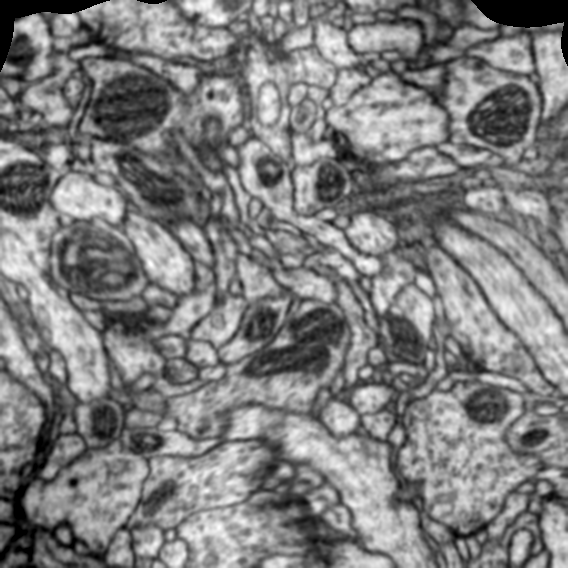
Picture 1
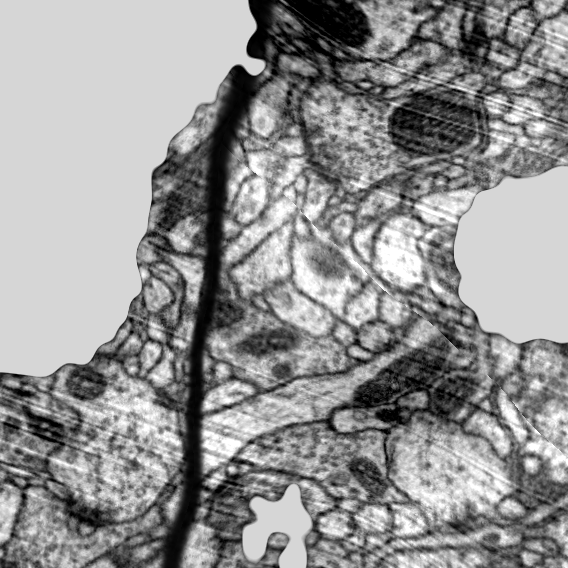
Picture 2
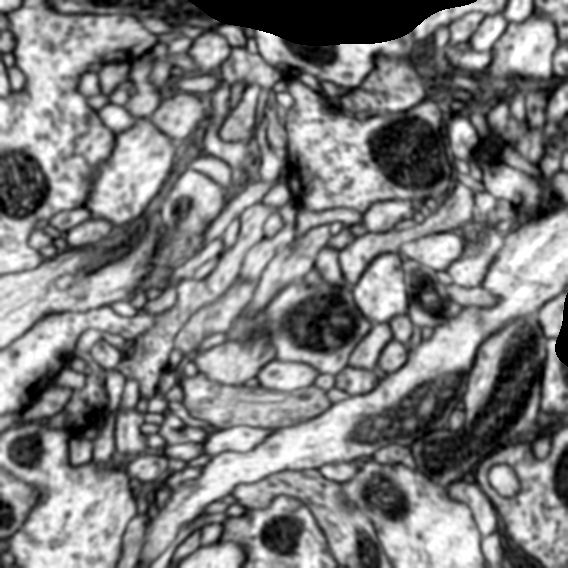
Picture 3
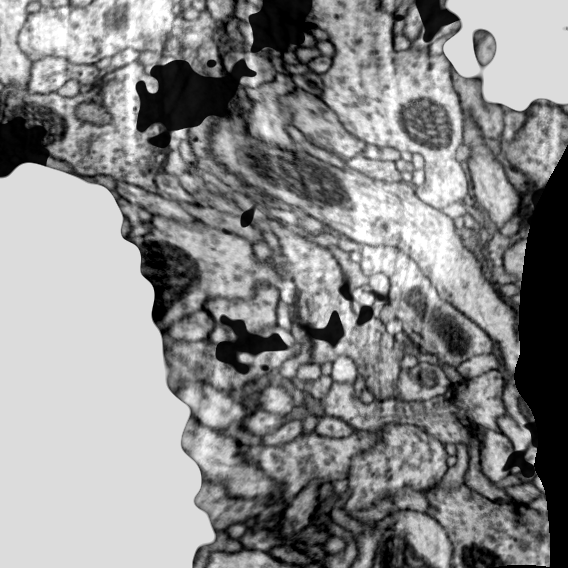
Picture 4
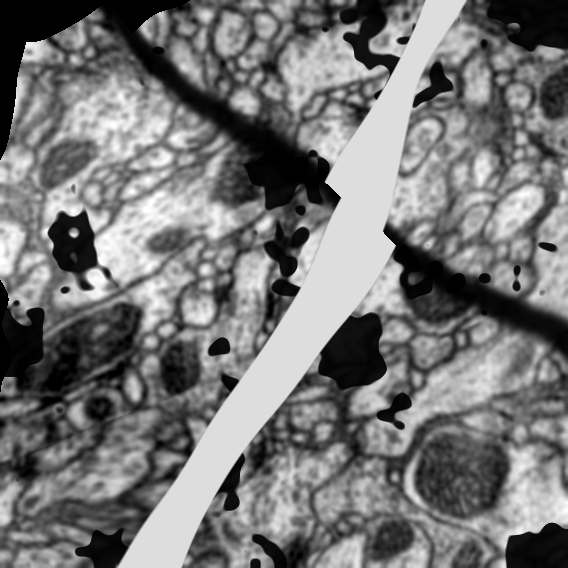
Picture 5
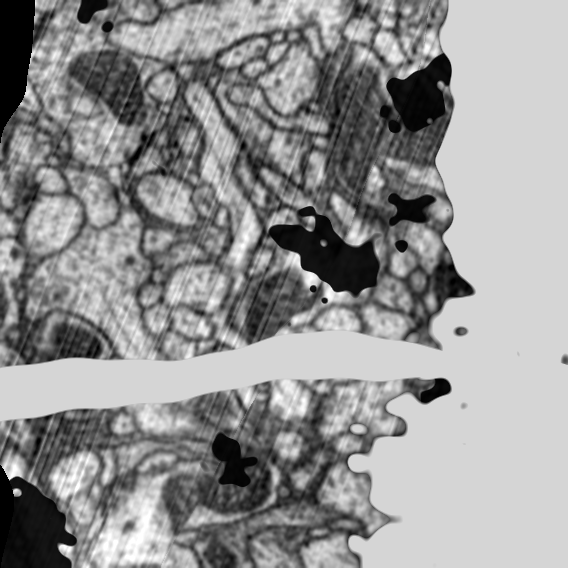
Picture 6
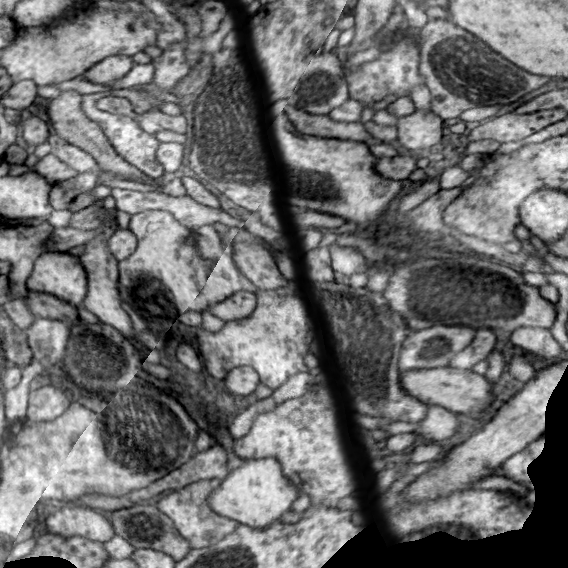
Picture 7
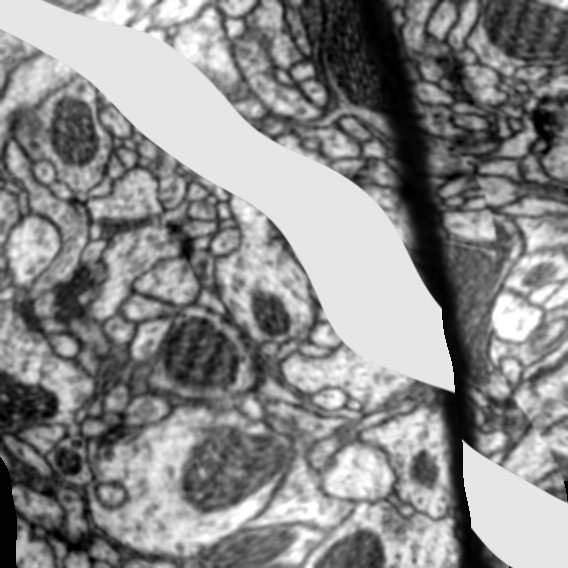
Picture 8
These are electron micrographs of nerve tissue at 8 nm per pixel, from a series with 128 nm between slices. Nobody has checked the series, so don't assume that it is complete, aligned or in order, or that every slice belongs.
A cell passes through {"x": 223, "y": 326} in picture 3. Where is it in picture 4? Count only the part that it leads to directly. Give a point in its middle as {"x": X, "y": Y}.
{"x": 208, "y": 215}

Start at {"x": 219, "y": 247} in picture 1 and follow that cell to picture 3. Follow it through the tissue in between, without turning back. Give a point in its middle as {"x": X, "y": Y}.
{"x": 341, "y": 241}

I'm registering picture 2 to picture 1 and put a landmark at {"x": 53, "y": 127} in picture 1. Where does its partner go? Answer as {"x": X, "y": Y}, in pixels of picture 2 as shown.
{"x": 505, "y": 142}

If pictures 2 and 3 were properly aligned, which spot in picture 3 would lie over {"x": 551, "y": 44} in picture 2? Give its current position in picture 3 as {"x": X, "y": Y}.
{"x": 510, "y": 64}

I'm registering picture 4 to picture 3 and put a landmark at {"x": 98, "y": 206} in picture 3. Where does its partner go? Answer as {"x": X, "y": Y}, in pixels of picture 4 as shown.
{"x": 362, "y": 150}

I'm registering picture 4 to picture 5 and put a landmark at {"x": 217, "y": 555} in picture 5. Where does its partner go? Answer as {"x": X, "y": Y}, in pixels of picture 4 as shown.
{"x": 381, "y": 491}

